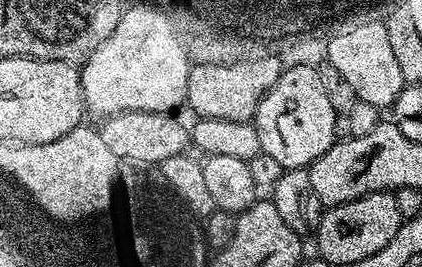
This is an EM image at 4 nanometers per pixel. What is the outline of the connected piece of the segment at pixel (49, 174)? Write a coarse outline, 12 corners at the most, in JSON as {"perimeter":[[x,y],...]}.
{"perimeter":[[82,125],[23,145],[19,175],[57,215],[97,215],[115,153]]}

